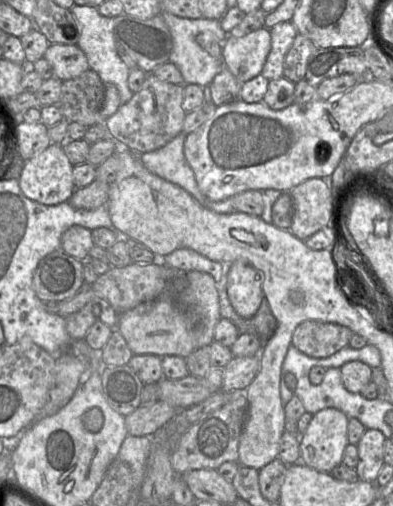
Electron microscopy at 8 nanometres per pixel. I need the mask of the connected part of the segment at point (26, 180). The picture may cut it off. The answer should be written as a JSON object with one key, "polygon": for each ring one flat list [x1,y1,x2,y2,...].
{"polygon":[[51,143,25,162,19,187,27,198,44,205,66,202,76,189,73,167,63,144]]}

